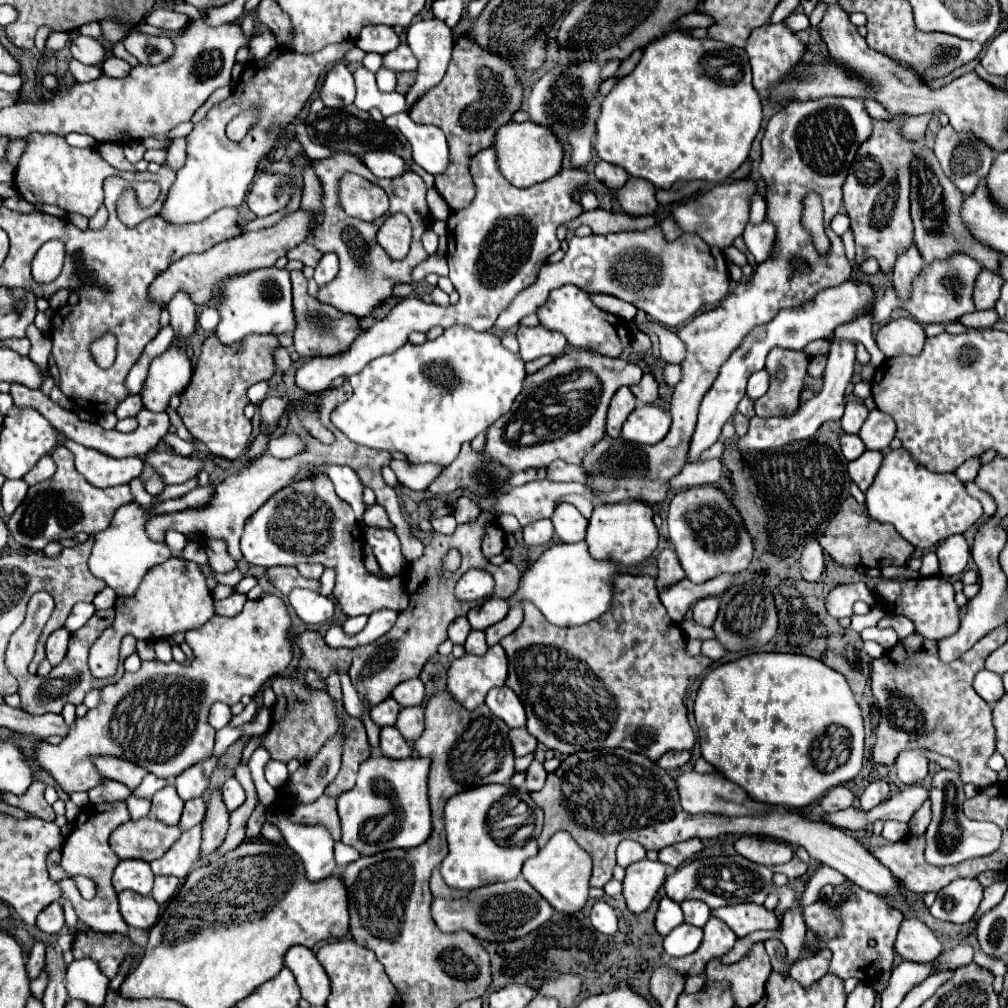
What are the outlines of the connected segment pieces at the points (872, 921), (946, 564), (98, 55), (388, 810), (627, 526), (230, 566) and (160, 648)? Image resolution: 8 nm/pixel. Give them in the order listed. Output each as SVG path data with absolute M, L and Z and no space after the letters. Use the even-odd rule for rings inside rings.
M851 886L851 896L847 900L839 902L839 912L841 912L841 920L843 920L843 928L841 928L839 936L833 940L815 938L813 942L807 942L807 950L817 954L823 948L829 948L833 952L829 972L839 976L841 980L859 978L861 982L873 982L875 978L879 978L879 974L889 972L893 966L893 956L895 956L895 952L893 952L895 936L897 936L899 924L903 922L901 910L889 906L885 896L873 896L871 892L867 892L859 886ZM869 938L877 940L877 944L873 948L867 944Z
M955 534L943 540L943 544L937 546L935 554L939 558L939 572L943 576L955 576L955 574L961 574L967 566L969 544L963 534Z
M77 36L75 40L71 40L69 50L73 58L83 64L95 66L95 64L101 64L101 60L105 58L105 48L95 38L87 38L87 36Z
M371 756L371 760L365 760L359 766L357 784L343 792L337 802L343 826L341 842L357 848L363 856L423 844L431 836L431 810L427 800L429 766L429 756L409 756L403 760Z
M619 502L619 504L597 504L589 518L587 528L589 554L597 560L617 560L625 566L643 562L657 548L657 528L653 524L653 510L645 502Z
M207 540L207 544L203 544L207 556L209 556L209 566L215 572L233 572L239 562L231 558L231 554L227 552L227 544L223 544L223 540Z
M155 640L153 646L155 646L155 652L157 652L157 660L161 660L161 662L171 662L173 660L169 640Z

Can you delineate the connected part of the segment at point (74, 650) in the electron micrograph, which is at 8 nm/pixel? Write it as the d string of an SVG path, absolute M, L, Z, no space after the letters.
M113 608L109 610L97 610L93 614L93 618L77 632L71 634L71 640L69 640L69 650L67 650L67 656L63 658L61 664L57 664L45 678L43 676L37 676L37 674L27 674L23 676L23 680L19 680L19 696L21 696L21 708L27 712L27 714L45 714L45 712L53 712L53 714L61 714L63 706L67 702L71 704L81 704L85 694L93 688L103 688L107 684L113 684L117 682L121 676L123 676L123 660L135 652L135 644L137 640L133 636L125 636L123 642L121 642L121 664L119 664L119 670L113 678L107 678L107 680L99 680L95 678L91 672L89 672L89 666L87 666L87 654L89 654L89 648L91 644L95 642L95 638L107 628L111 626L115 620L115 612Z

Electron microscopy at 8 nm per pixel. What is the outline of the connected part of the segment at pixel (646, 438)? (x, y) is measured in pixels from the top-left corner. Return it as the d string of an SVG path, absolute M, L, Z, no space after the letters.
M657 404L635 408L623 424L623 438L637 444L657 444L665 438L671 416Z

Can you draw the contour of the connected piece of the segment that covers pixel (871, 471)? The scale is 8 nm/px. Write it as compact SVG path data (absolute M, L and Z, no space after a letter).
M865 450L863 456L849 462L849 476L863 492L873 484L873 478L875 478L879 466L881 466L881 460L883 460L881 452Z

